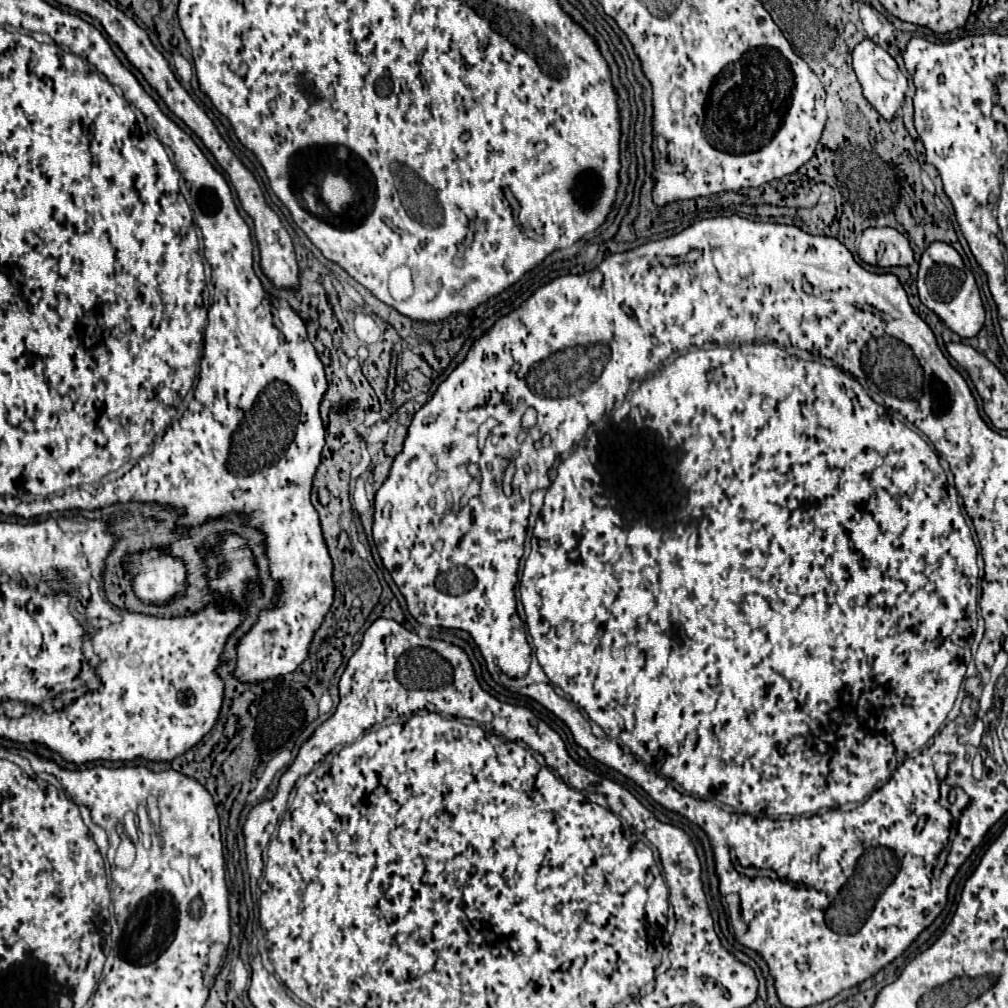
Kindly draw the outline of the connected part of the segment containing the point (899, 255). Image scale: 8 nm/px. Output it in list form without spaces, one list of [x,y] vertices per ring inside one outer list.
[[[867,228],[857,252],[871,266],[909,266],[913,262],[909,240],[895,228]]]

